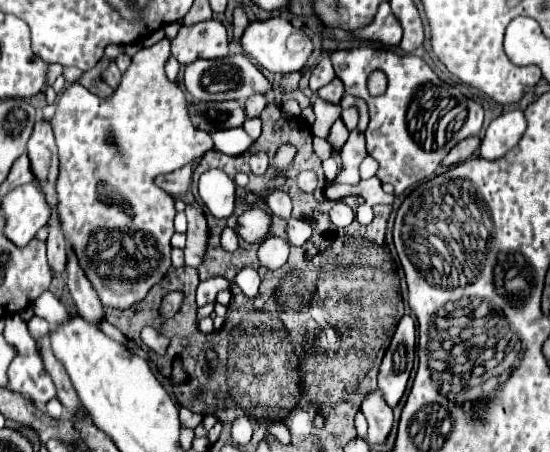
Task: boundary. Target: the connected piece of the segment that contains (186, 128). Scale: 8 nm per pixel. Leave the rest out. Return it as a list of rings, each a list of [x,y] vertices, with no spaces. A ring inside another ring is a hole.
[[[166,37],[148,49],[142,47],[132,57],[132,65],[123,74],[119,87],[106,99],[100,99],[80,84],[68,84],[50,121],[60,153],[56,191],[62,231],[106,307],[128,309],[142,301],[152,285],[172,267],[170,237],[174,235],[176,209],[174,199],[154,185],[155,176],[172,173],[202,159],[214,145],[228,155],[242,155],[252,145],[242,127],[216,131],[212,133],[214,141],[210,141],[210,133],[194,129],[188,119],[184,91],[168,81],[164,73],[168,57],[170,41]],[[109,136],[116,141],[116,147],[104,143]],[[122,231],[154,237],[158,253],[152,253],[154,257],[140,255],[140,265],[124,263],[130,255],[124,257],[126,251],[110,253],[106,243],[106,233]]]

